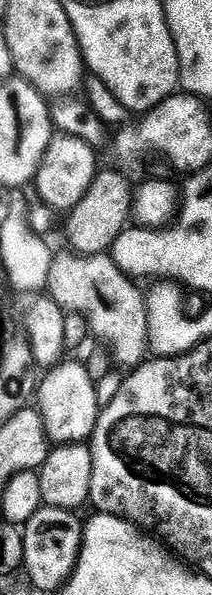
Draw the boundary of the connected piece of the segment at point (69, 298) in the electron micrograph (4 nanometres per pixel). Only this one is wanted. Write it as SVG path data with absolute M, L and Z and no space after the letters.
M66 252L59 253L52 263L46 286L49 296L67 313L80 313L87 320L90 336L104 341L115 352L117 364L142 365L149 357L147 351L151 336L144 290L139 290L135 286L138 284L122 273L110 256L79 256Z

